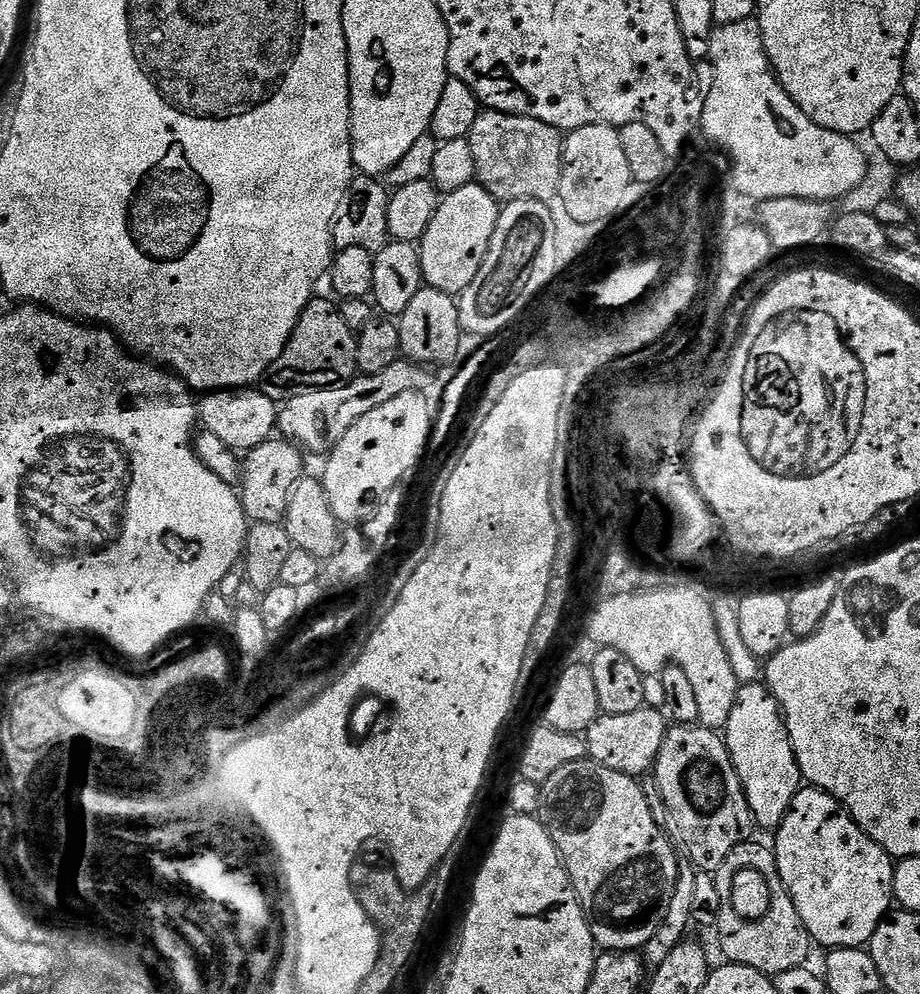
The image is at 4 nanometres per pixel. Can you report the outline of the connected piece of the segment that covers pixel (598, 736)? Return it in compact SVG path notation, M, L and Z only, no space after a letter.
M645 706L634 710L634 714L601 714L586 733L587 759L627 776L643 777L643 772L653 771L665 731L666 716L659 708Z

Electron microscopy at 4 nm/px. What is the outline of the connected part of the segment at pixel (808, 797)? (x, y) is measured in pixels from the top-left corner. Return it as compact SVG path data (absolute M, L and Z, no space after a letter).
M811 786L801 787L775 832L774 851L778 874L798 910L798 918L802 918L813 941L817 945L825 944L828 950L867 946L872 941L874 930L889 915L894 904L892 887L896 870L893 857L852 820L847 808L839 800Z

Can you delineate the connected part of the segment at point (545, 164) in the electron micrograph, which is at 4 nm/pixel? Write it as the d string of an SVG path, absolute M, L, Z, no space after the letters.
M492 109L479 111L466 137L477 183L500 204L516 204L530 199L555 205L560 194L563 137L561 129L536 118Z

